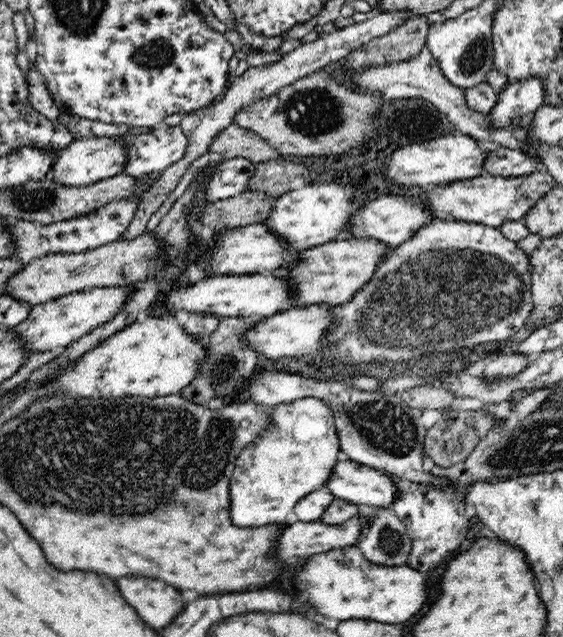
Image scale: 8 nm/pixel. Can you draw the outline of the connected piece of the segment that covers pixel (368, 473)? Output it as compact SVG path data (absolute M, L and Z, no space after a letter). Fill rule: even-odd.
M341 457L325 487L335 498L368 507L391 507L398 487L379 470Z

